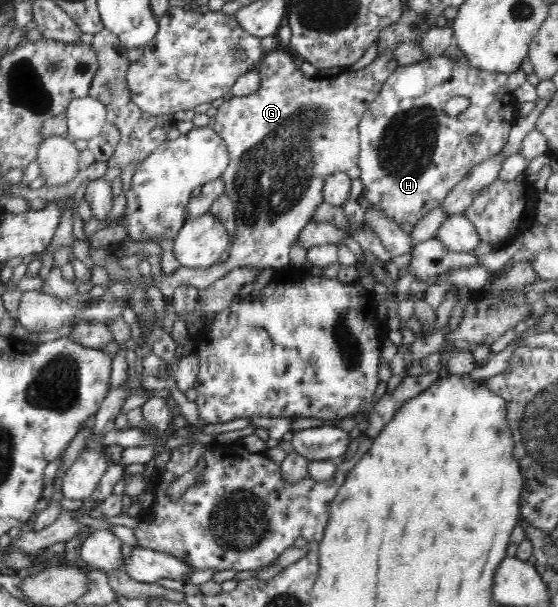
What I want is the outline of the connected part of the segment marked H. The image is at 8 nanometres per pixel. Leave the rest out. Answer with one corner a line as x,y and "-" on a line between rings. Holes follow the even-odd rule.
442,55
398,66
392,75
389,75
359,123
361,153
357,166
362,171
362,197
366,197
368,204
376,210
386,212
386,216
398,224
415,224
434,207
441,205
450,191
470,174
473,167
500,154
507,143
512,126
519,119
519,102
514,97
514,92
506,88
508,76
509,74
482,71
472,67
464,55
458,56
455,60
-
455,95
469,98
470,106
456,117
450,117
444,112
444,107
446,101
-
474,135
480,138
475,147
470,142

